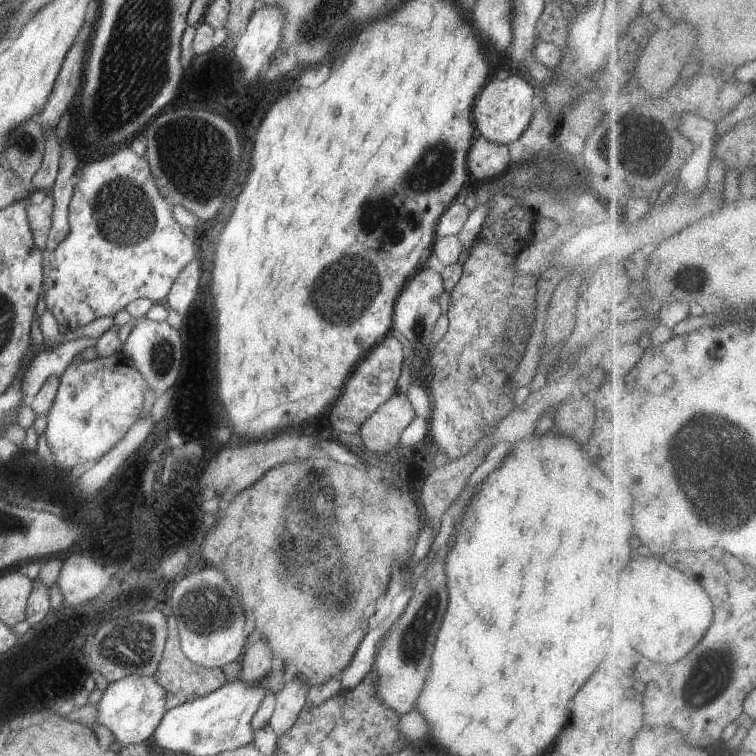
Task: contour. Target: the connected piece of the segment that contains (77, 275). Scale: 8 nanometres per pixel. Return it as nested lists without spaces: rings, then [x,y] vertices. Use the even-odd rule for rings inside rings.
[[[130,143],[122,144],[112,154],[102,160],[94,161],[87,164],[82,168],[82,173],[78,183],[74,185],[73,195],[68,205],[68,222],[69,233],[67,237],[62,239],[62,242],[58,244],[56,250],[44,250],[43,262],[44,262],[44,302],[46,303],[46,309],[52,313],[56,318],[61,329],[74,329],[76,326],[86,326],[90,324],[96,318],[101,316],[115,316],[117,312],[120,312],[130,302],[138,298],[148,298],[153,303],[158,303],[164,297],[168,296],[170,289],[186,264],[190,264],[192,260],[196,259],[197,251],[194,248],[194,241],[190,240],[188,236],[184,235],[183,226],[180,226],[176,220],[175,215],[172,214],[172,206],[162,198],[162,194],[158,192],[158,186],[154,184],[154,178],[150,172],[150,166],[145,156],[137,154],[132,150]]]

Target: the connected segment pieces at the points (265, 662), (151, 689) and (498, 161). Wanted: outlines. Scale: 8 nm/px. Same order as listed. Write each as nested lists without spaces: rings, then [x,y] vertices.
[[[262,638],[250,646],[246,646],[240,662],[242,664],[242,680],[248,684],[258,684],[272,670],[272,650],[270,644]]]
[[[127,676],[120,680],[109,682],[98,704],[98,722],[106,726],[115,738],[115,747],[138,744],[153,736],[158,724],[166,714],[166,690],[154,677]]]
[[[476,136],[468,150],[467,169],[474,180],[493,180],[507,172],[511,164],[508,145],[487,141]]]

